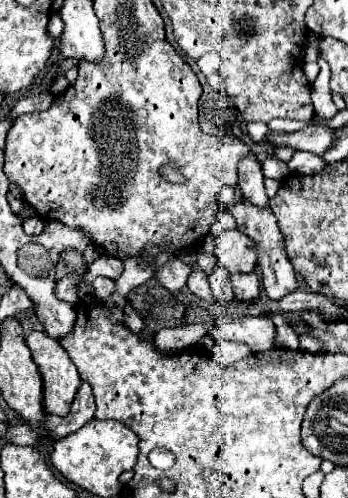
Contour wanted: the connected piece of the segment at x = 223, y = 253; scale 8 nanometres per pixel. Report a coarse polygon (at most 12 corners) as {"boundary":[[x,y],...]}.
{"boundary":[[239,230],[217,236],[215,256],[229,274],[253,272],[255,242]]}

